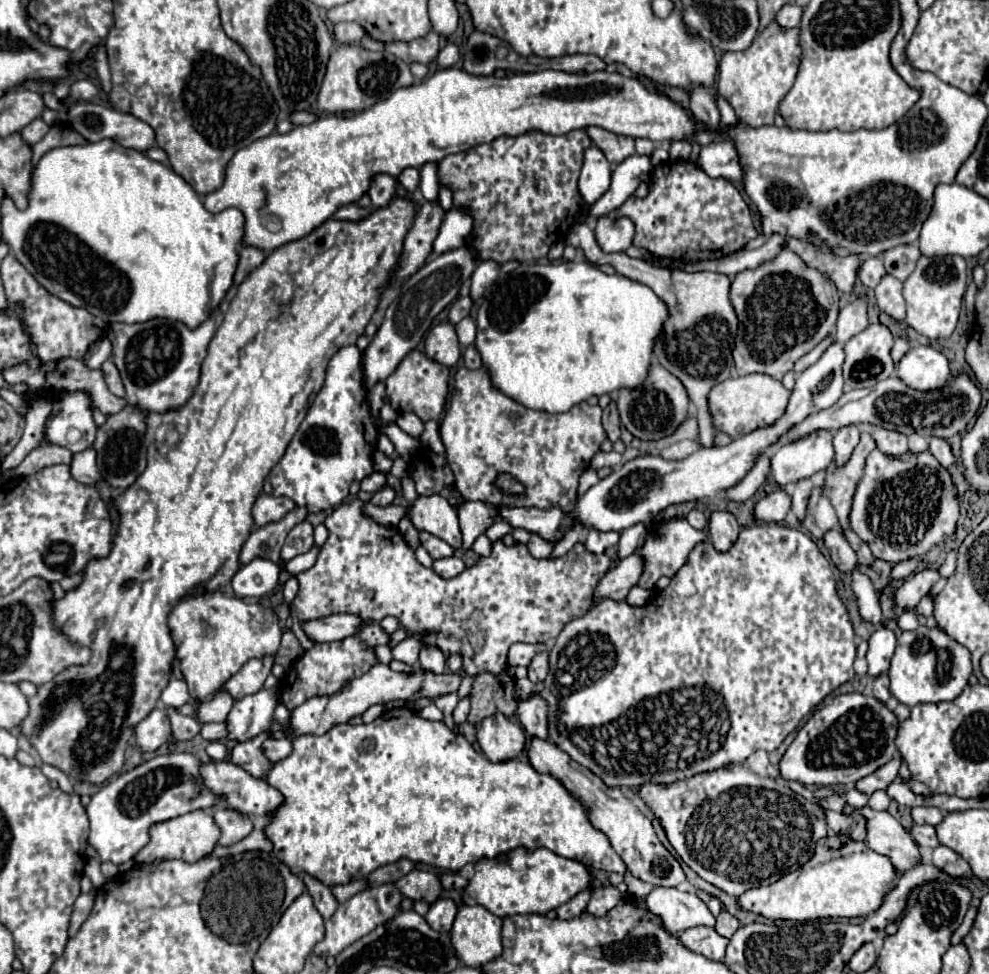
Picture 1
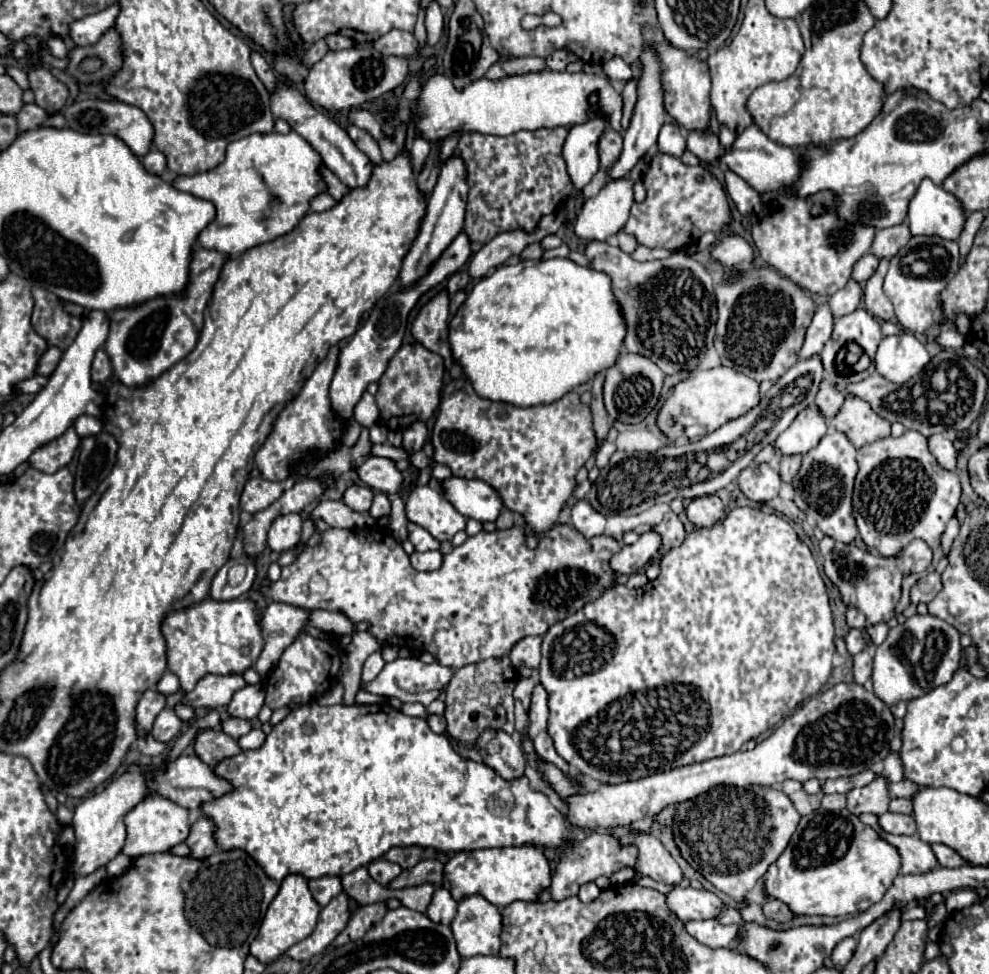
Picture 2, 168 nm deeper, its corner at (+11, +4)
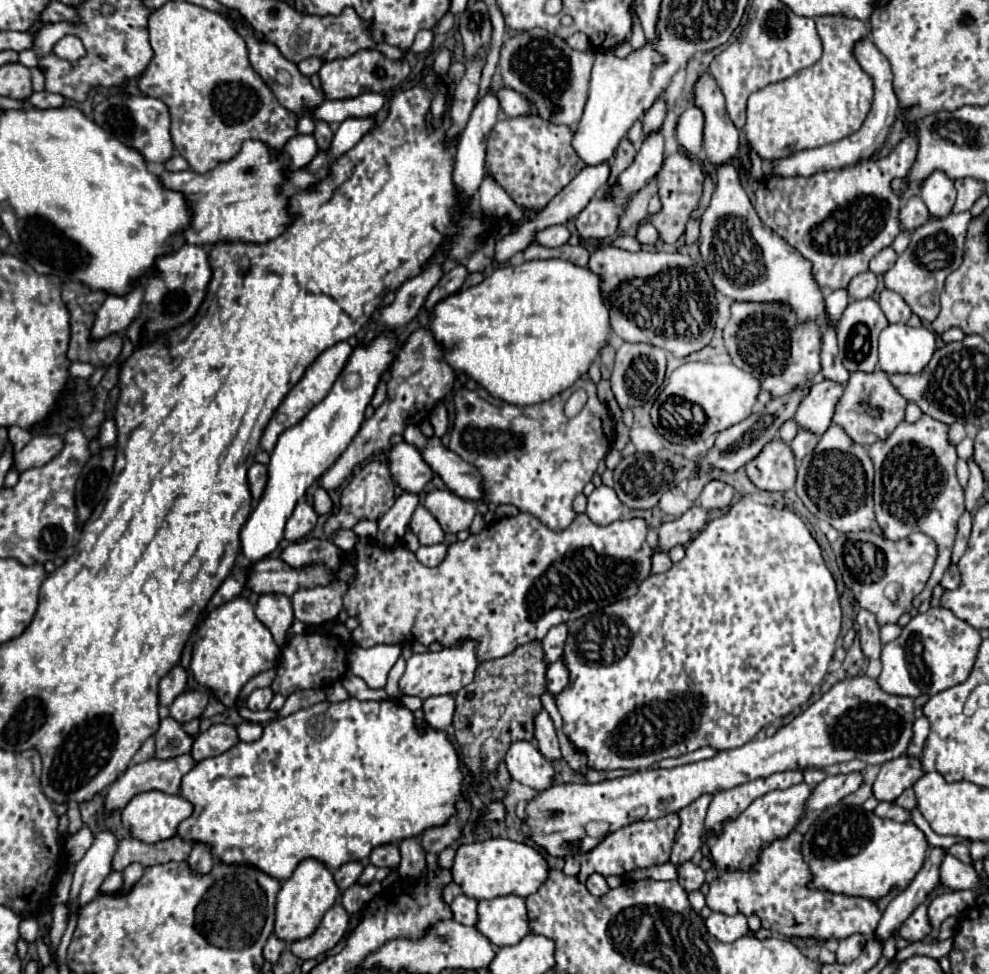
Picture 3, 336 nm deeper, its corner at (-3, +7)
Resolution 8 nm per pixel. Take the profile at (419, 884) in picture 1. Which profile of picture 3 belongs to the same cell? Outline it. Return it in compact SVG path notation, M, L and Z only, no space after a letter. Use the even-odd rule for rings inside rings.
M387 845L387 847L377 847L371 855L369 855L371 865L375 867L387 867L387 869L397 869L401 863L401 853L399 853L399 845Z

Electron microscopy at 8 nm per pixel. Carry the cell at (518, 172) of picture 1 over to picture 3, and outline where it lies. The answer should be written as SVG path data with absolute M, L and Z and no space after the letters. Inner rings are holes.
M539 115L499 119L487 141L487 173L507 191L517 207L527 211L543 209L575 175L585 167L571 147L573 133L567 125L555 125Z

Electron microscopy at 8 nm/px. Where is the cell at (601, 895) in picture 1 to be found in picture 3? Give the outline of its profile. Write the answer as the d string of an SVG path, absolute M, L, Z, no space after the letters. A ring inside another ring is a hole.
M599 873L591 875L591 877L587 879L585 887L587 887L587 889L589 889L589 893L591 893L591 895L595 895L595 897L601 897L601 895L605 895L605 893L609 891L609 885L607 885L605 877L603 877L603 875L599 875Z

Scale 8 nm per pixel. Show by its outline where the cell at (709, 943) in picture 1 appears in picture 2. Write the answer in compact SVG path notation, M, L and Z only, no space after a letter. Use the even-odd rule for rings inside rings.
M693 920L685 924L685 930L711 948L729 948L737 938L737 924L719 924L717 920Z

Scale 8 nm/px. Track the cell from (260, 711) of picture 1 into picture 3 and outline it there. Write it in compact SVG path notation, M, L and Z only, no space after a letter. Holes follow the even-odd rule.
M265 687L265 689L255 689L255 691L249 695L249 699L247 699L247 707L253 709L253 711L263 711L263 709L269 707L271 699L273 699L273 691L271 691L269 687Z

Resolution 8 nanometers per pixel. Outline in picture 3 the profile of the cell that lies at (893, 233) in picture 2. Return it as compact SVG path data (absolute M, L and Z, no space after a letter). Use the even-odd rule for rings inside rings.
M919 195L909 197L901 211L899 211L899 223L901 223L901 231L915 231L921 225L925 225L929 221L927 215L927 207L923 207L923 201L919 199Z

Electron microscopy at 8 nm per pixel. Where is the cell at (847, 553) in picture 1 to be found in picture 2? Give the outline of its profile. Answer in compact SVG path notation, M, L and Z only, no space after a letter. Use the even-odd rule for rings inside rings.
M825 536L819 542L821 554L823 554L823 572L825 576L837 586L841 592L841 598L847 608L857 608L865 614L867 626L879 624L879 622L889 622L895 616L895 604L901 598L901 580L911 574L911 572L923 572L931 564L933 552L929 550L927 542L921 542L915 538L901 550L897 558L885 558L879 554L871 554L867 550L857 548L855 544L845 546L829 536ZM847 568L847 570L843 570Z

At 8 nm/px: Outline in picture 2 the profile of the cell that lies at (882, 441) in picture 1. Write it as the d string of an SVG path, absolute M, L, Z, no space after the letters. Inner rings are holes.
M851 394L845 396L841 410L829 422L833 428L843 432L855 448L891 434L891 422L885 422L885 418L873 414L873 408L865 400Z

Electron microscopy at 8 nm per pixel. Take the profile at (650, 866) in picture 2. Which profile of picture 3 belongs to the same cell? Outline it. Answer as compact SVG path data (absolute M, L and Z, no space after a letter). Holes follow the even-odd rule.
M685 861L677 865L677 873L679 873L679 883L687 889L687 891L695 891L705 883L705 871L693 863L693 861Z

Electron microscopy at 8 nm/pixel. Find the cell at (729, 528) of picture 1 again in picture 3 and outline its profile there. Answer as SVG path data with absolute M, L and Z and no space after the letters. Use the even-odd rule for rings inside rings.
M711 481L701 497L699 497L699 505L705 511L723 511L731 505L731 497L733 497L733 487L721 483L721 481Z

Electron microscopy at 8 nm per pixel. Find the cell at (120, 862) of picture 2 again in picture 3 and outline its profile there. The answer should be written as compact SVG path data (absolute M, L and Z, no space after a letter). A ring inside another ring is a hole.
M131 863L125 871L123 871L123 891L127 891L127 889L131 889L139 879L141 879L141 875L143 875L143 865L141 863Z

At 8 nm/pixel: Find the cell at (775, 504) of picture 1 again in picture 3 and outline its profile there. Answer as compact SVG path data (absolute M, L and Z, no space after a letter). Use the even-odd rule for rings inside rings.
M773 439L755 463L745 467L749 481L763 491L789 491L795 487L795 457L787 443Z

